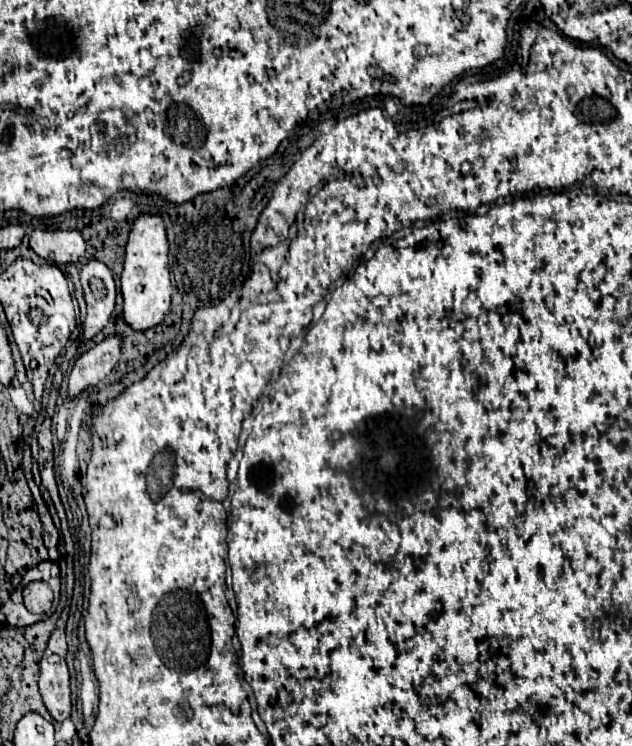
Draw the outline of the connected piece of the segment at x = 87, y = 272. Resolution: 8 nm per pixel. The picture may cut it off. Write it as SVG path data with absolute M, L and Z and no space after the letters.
M96 259L88 261L82 267L80 281L82 281L86 309L88 309L82 339L88 341L108 325L116 303L116 285L114 285L112 271Z

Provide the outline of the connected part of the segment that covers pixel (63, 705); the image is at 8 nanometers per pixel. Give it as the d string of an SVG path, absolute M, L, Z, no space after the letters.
M58 619L58 627L50 635L48 649L40 659L40 693L48 713L56 721L66 721L70 717L70 673L66 665L66 635L64 619Z

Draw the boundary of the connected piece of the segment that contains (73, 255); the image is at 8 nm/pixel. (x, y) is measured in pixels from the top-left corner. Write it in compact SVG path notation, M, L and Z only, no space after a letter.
M32 231L30 247L38 257L64 265L76 263L84 255L86 243L78 231Z

